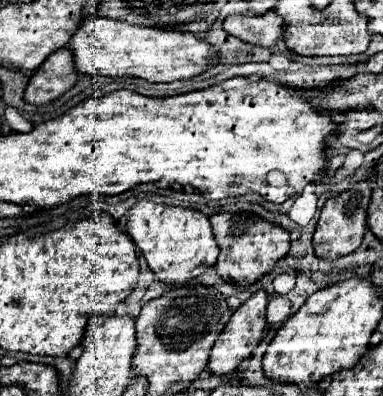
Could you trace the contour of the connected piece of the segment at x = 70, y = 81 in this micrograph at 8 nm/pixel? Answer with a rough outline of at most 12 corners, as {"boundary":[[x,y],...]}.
{"boundary":[[61,48],[33,74],[29,104],[49,104],[77,82],[73,52]]}

